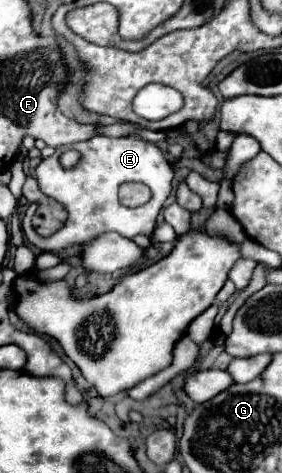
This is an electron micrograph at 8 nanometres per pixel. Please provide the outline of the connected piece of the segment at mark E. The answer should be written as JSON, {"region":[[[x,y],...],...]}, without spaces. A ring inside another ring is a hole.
{"region":[[[98,135],[94,139],[74,143],[72,147],[58,147],[52,157],[42,159],[40,165],[36,167],[36,181],[38,181],[40,191],[46,197],[64,205],[64,209],[68,211],[68,219],[66,219],[64,227],[60,231],[56,231],[54,235],[40,237],[38,233],[34,233],[34,227],[30,223],[34,211],[38,209],[38,203],[32,203],[22,221],[24,235],[40,251],[60,251],[60,249],[66,249],[72,245],[84,245],[108,231],[116,231],[128,239],[132,239],[138,233],[152,235],[152,231],[156,227],[156,217],[158,217],[166,197],[170,195],[172,177],[174,177],[172,167],[164,159],[162,151],[154,143],[148,143],[138,137]],[[66,149],[76,149],[80,153],[80,161],[70,169],[64,169],[60,163],[60,155]],[[132,181],[144,183],[152,189],[152,199],[146,205],[140,205],[134,209],[124,207],[118,201],[118,187],[122,183],[132,183]]]}

